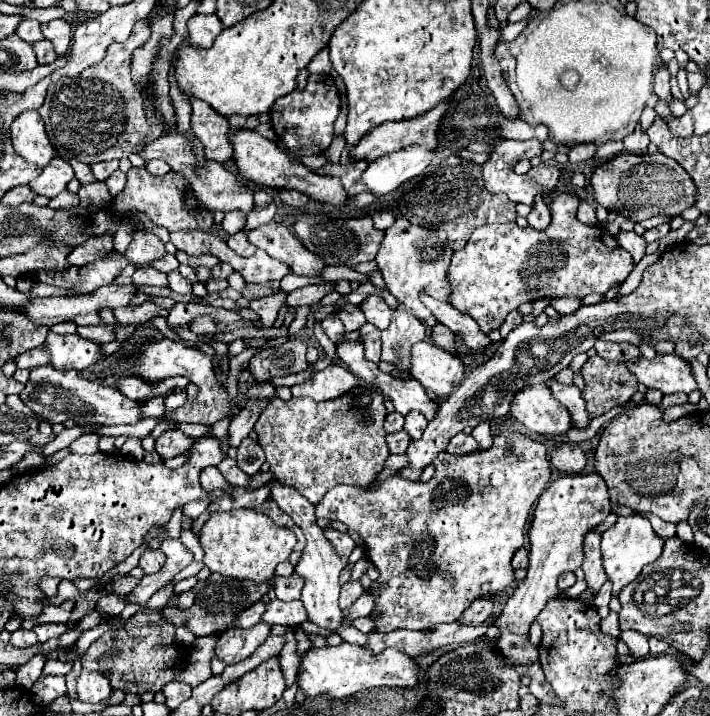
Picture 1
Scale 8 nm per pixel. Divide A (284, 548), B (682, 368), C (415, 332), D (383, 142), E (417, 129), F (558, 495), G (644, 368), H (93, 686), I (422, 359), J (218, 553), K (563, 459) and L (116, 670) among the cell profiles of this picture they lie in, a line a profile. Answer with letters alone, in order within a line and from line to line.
A J
B G
C
D E
F
H
I
K
L

